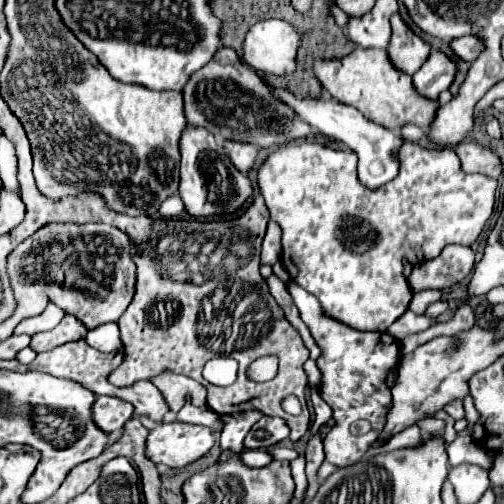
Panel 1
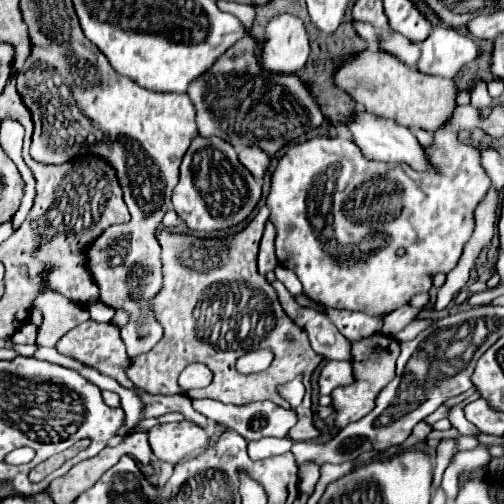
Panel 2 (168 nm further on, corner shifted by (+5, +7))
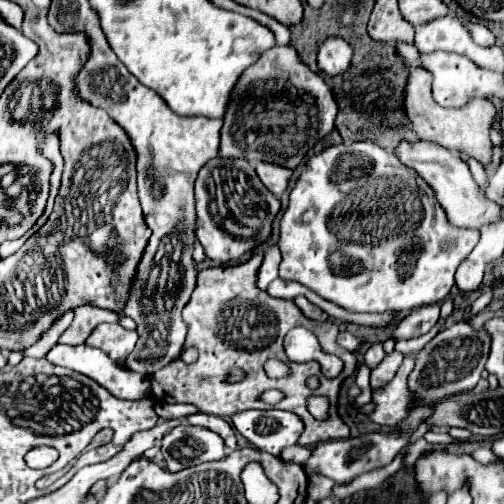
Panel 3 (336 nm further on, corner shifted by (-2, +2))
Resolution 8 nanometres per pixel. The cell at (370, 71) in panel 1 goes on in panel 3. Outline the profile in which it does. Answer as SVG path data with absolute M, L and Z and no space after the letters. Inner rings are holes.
M409 66L409 82L405 88L405 110L411 120L411 128L417 132L421 140L435 142L447 150L459 152L463 156L471 156L479 160L483 166L489 166L491 154L493 154L493 144L491 144L491 128L497 118L497 108L491 100L487 98L475 98L463 108L443 108L439 106L433 96L431 96L431 72L423 70L421 66L411 68ZM415 98L415 100L413 100Z

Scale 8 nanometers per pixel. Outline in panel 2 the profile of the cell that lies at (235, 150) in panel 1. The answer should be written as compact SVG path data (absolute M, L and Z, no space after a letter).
M244 147L244 149L240 149L238 159L258 179L262 179L264 171L268 167L268 161L270 161L268 153L264 153L262 149L256 149L256 147Z

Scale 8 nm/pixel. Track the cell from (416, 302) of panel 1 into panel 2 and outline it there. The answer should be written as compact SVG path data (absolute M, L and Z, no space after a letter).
M404 305L404 307L396 309L394 313L386 315L382 333L388 335L388 337L396 337L396 333L398 333L400 329L404 329L408 323L412 323L412 321L420 315L420 311L424 311L424 309L422 309L422 307L416 309L416 307L412 307L412 305Z

